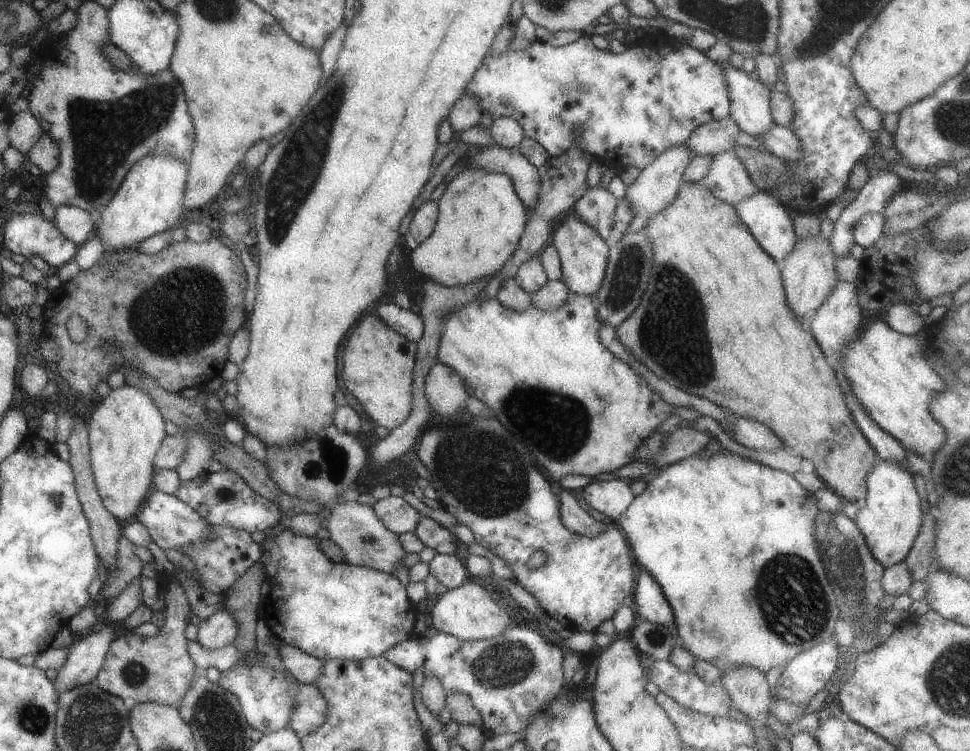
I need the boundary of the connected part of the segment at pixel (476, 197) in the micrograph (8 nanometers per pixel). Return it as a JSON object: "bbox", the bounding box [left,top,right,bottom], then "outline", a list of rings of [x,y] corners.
{"bbox":[409,164,527,287],"outline":[[[467,164],[453,179],[444,183],[445,188],[435,201],[437,215],[433,231],[419,246],[411,249],[409,264],[415,272],[443,287],[467,286],[475,283],[475,280],[494,276],[507,263],[507,258],[519,243],[527,216],[525,206],[513,192],[511,180],[499,172],[487,172]]]}

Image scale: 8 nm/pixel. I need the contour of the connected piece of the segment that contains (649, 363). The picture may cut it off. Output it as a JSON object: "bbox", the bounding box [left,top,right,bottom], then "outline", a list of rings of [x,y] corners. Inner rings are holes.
{"bbox":[616,182,877,503],"outline":[[[683,182],[679,186],[678,194],[675,194],[675,200],[671,204],[667,204],[667,208],[663,208],[661,212],[657,212],[647,220],[647,224],[642,229],[651,244],[651,254],[653,254],[653,262],[651,262],[651,272],[649,272],[649,280],[647,280],[647,288],[641,298],[639,305],[635,311],[621,322],[616,328],[619,344],[623,344],[631,356],[639,363],[644,365],[651,374],[655,374],[657,378],[665,380],[667,384],[675,386],[688,394],[704,397],[716,406],[721,406],[737,416],[743,418],[751,418],[757,420],[772,433],[785,449],[790,451],[797,457],[805,458],[813,463],[815,475],[823,482],[825,487],[845,503],[853,503],[856,500],[865,497],[865,476],[867,472],[873,468],[877,461],[873,448],[869,442],[865,440],[865,436],[859,432],[859,428],[855,426],[855,420],[851,416],[851,412],[845,406],[845,396],[841,392],[841,384],[833,372],[833,368],[827,364],[825,356],[822,354],[817,342],[813,340],[811,332],[807,328],[807,324],[801,320],[797,320],[791,314],[791,308],[787,307],[785,294],[783,291],[782,280],[780,278],[776,261],[768,256],[749,234],[747,228],[743,226],[737,212],[731,205],[714,198],[703,186],[699,184],[687,184]],[[703,362],[705,372],[711,370],[711,374],[705,376],[705,384],[701,388],[701,372],[699,366]]]}

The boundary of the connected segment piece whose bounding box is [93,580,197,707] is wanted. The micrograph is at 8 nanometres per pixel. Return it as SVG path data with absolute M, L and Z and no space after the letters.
M172 580L167 584L167 593L163 596L164 607L162 608L163 626L159 628L158 634L153 637L136 636L132 632L121 631L109 644L107 653L99 673L93 680L96 686L99 686L103 692L112 696L117 696L126 704L161 704L161 706L174 706L183 700L183 694L187 692L189 684L195 680L195 664L187 656L187 638L185 638L184 629L188 622L190 607L187 598L177 581Z

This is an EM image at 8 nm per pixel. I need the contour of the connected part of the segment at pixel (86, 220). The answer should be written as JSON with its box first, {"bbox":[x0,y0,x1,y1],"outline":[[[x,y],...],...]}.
{"bbox":[52,204,94,247],"outline":[[[69,204],[57,206],[52,220],[57,232],[63,234],[67,240],[71,240],[76,247],[93,236],[94,224],[89,214],[75,206]]]}

